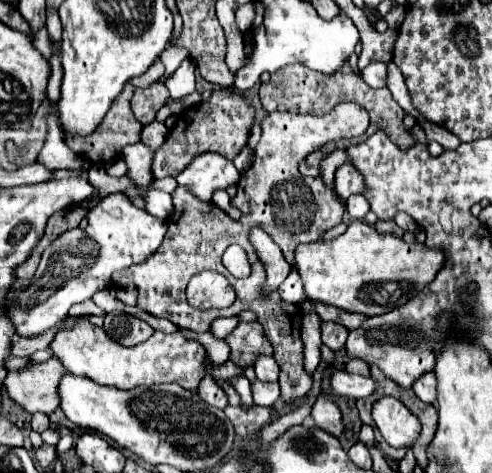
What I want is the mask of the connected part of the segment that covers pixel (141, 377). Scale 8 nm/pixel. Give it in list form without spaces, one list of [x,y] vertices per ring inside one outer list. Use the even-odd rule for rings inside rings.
[[[88,316],[76,318],[74,326],[64,326],[56,332],[54,340],[50,342],[50,350],[58,356],[64,368],[76,376],[86,376],[98,384],[114,386],[120,390],[130,390],[136,386],[146,384],[162,384],[162,382],[176,382],[186,390],[196,390],[198,382],[204,378],[202,360],[204,360],[204,346],[196,340],[184,338],[180,332],[164,334],[154,332],[146,342],[126,348],[116,344],[106,336],[106,332],[90,322]]]

